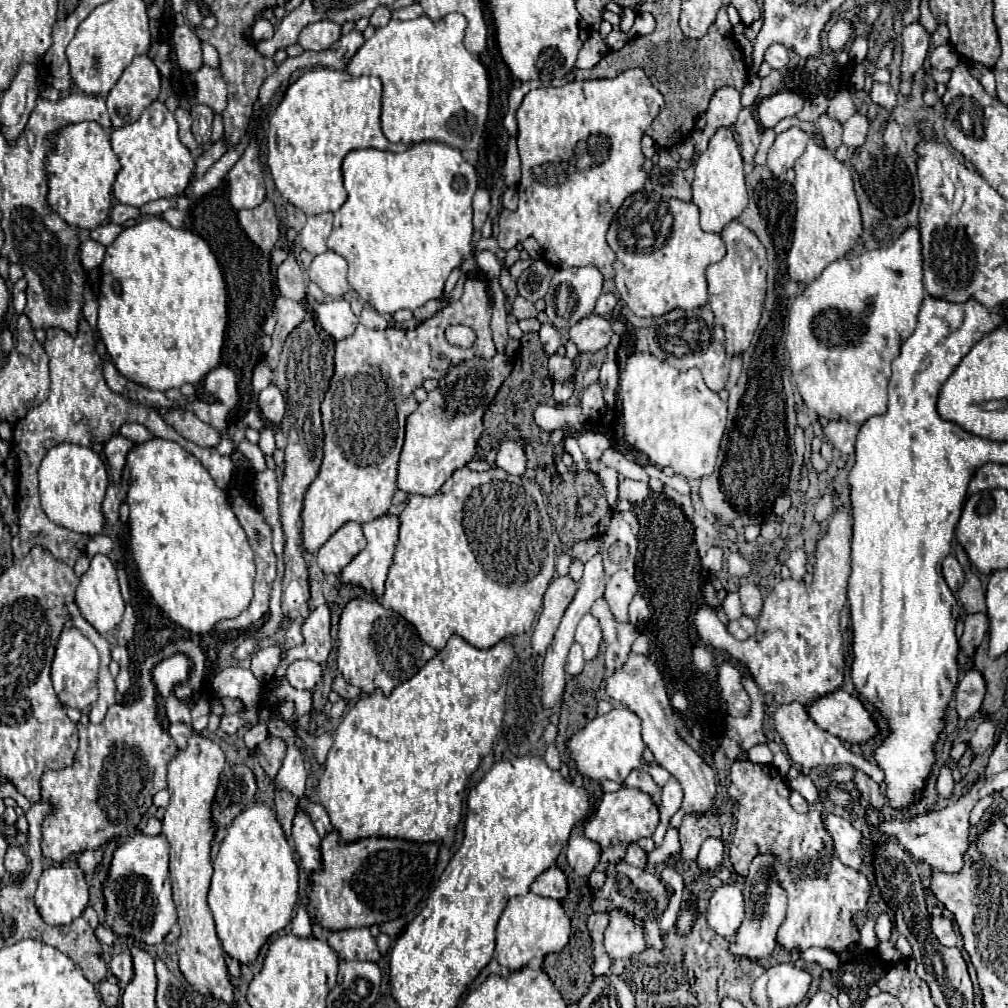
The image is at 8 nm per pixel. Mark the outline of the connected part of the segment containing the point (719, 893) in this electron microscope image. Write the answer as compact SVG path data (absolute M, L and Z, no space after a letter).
M722 884L714 890L708 904L708 924L720 936L732 938L744 920L742 890L734 884Z

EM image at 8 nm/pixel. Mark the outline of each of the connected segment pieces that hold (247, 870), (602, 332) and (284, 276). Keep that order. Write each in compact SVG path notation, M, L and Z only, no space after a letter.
M254 804L234 818L214 858L208 906L224 952L240 964L252 964L266 940L292 920L296 900L298 866L282 826L266 804Z
M590 314L586 316L586 320L580 320L574 328L570 328L570 340L578 346L579 352L584 354L596 354L598 350L606 348L610 336L610 322L598 314Z
M288 250L288 258L278 266L278 290L282 296L302 302L306 296L306 274L296 262L292 250Z

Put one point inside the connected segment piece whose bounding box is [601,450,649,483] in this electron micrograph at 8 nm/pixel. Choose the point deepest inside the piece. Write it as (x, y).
(630, 470)

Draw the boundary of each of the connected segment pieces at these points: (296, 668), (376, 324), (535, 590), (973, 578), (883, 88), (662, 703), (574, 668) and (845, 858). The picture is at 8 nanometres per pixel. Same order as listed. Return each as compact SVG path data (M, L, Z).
M294 660L288 664L286 678L296 690L312 690L322 678L322 668L312 660Z
M366 306L360 314L360 324L364 324L366 328L386 328L388 320L382 314L378 314L372 306Z
M464 466L464 468L458 468L454 472L454 486L448 494L434 494L434 496L414 494L414 496L408 498L406 508L400 514L400 540L398 540L398 546L396 546L394 562L392 562L388 578L386 578L386 592L382 596L382 606L398 612L400 616L404 616L418 630L420 638L436 650L442 650L446 646L448 638L454 632L476 648L492 648L500 640L508 638L508 636L524 634L526 630L532 628L532 624L536 620L536 614L542 608L542 596L544 596L552 576L556 574L556 554L554 554L554 550L556 550L554 542L548 540L548 538L542 538L542 534L540 534L538 506L534 502L532 492L530 490L526 492L524 480L520 476L512 476L512 474L508 474L500 468L488 470L488 472L474 472L474 470Z
M956 548L956 558L960 560L962 568L964 568L964 574L966 574L966 582L964 586L960 588L958 592L958 598L960 602L964 604L964 610L968 614L974 614L974 612L984 612L986 610L986 594L980 586L980 578L978 574L974 572L972 564L970 564L970 558L966 556L964 548Z
M874 82L870 96L872 96L872 100L878 106L882 106L886 110L892 110L896 106L896 92L890 88L890 84L878 84L878 82Z
M630 652L628 660L606 678L606 694L612 700L622 702L624 706L628 706L632 712L636 712L642 718L642 736L646 746L654 752L656 762L664 766L682 784L684 812L686 814L712 812L714 800L716 800L716 770L710 764L706 764L696 754L696 750L680 738L678 720L674 716L674 708L670 706L670 698L666 694L666 686L658 666L650 662L648 656Z
M574 642L574 644L572 644L572 648L570 648L570 654L568 654L568 660L566 660L566 674L568 674L568 678L570 678L570 676L580 674L580 672L582 672L582 668L584 668L582 648L578 646L578 642Z
M828 814L824 818L826 830L834 838L834 848L840 856L840 862L844 866L850 866L854 870L860 870L864 864L864 852L862 852L862 834L858 828L854 828L848 820Z

